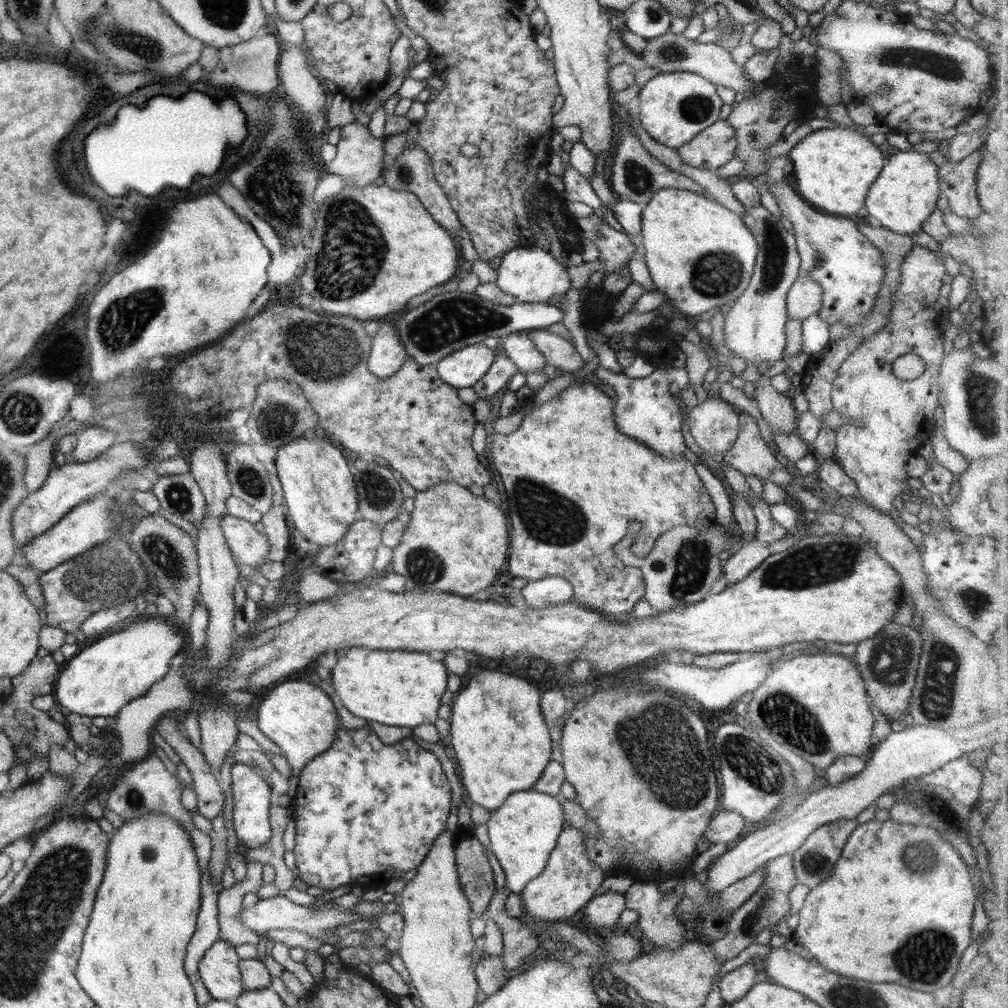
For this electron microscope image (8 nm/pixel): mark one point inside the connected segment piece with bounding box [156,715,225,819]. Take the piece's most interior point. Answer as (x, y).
(210, 800)

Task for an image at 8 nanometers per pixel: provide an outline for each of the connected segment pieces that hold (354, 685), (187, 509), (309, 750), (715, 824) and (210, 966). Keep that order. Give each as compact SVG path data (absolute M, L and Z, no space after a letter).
M350 648L346 656L338 658L331 673L330 682L344 708L360 718L400 726L406 732L419 724L436 722L449 676L440 656L432 660L426 653L368 648Z
M190 472L160 476L151 492L170 514L176 514L194 524L203 520L206 499Z
M291 678L287 682L278 684L264 696L264 700L259 705L260 707L257 709L258 728L264 736L268 736L276 746L283 750L284 757L287 758L289 766L293 770L293 775L296 777L304 769L304 766L308 764L309 760L329 749L335 739L335 734L338 732L336 720L339 717L333 701L329 698L328 692L322 690L319 683L313 678L306 678L306 680Z
M722 810L711 817L705 836L710 843L732 842L745 830L748 821L733 810Z
M218 939L200 959L199 975L213 999L234 1002L244 991L235 946L225 940Z

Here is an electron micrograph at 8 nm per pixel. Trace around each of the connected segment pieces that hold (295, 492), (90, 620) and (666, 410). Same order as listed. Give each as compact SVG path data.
M296 438L278 449L275 460L284 493L288 518L316 546L340 542L358 518L358 493L348 460L326 440Z
M132 600L110 609L97 610L80 625L80 631L88 638L100 639L116 630L122 622L126 622L126 618L132 617L137 612L136 604L138 602Z
M672 364L667 369L655 368L652 374L644 378L630 378L624 374L614 374L602 365L596 366L592 377L597 382L604 380L606 384L613 386L616 391L616 402L613 408L613 417L616 428L622 434L634 438L646 447L656 451L660 456L673 458L673 456L685 456L685 438L682 436L682 416L676 396L670 393L670 384L675 382L679 388L691 386L687 370L677 368Z

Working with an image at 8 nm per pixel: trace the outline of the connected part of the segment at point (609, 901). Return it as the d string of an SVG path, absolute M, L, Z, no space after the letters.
M607 892L595 894L585 905L584 914L594 926L611 927L620 919L621 912L626 908L623 893Z

